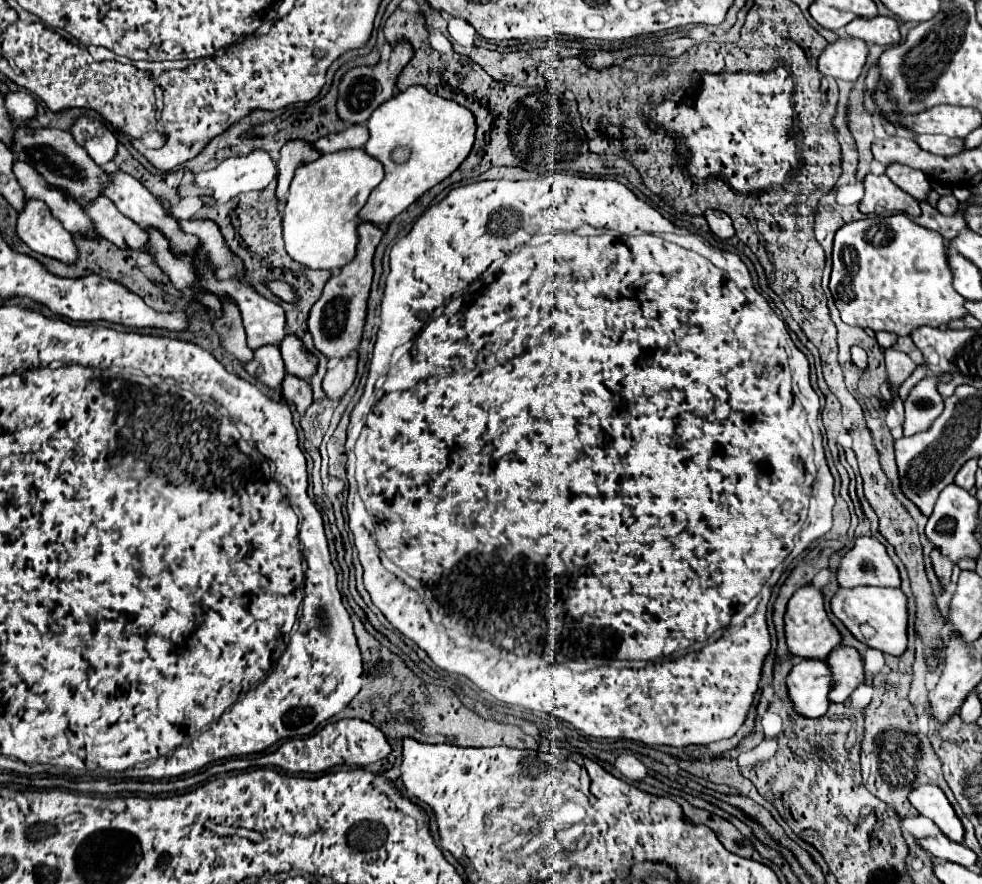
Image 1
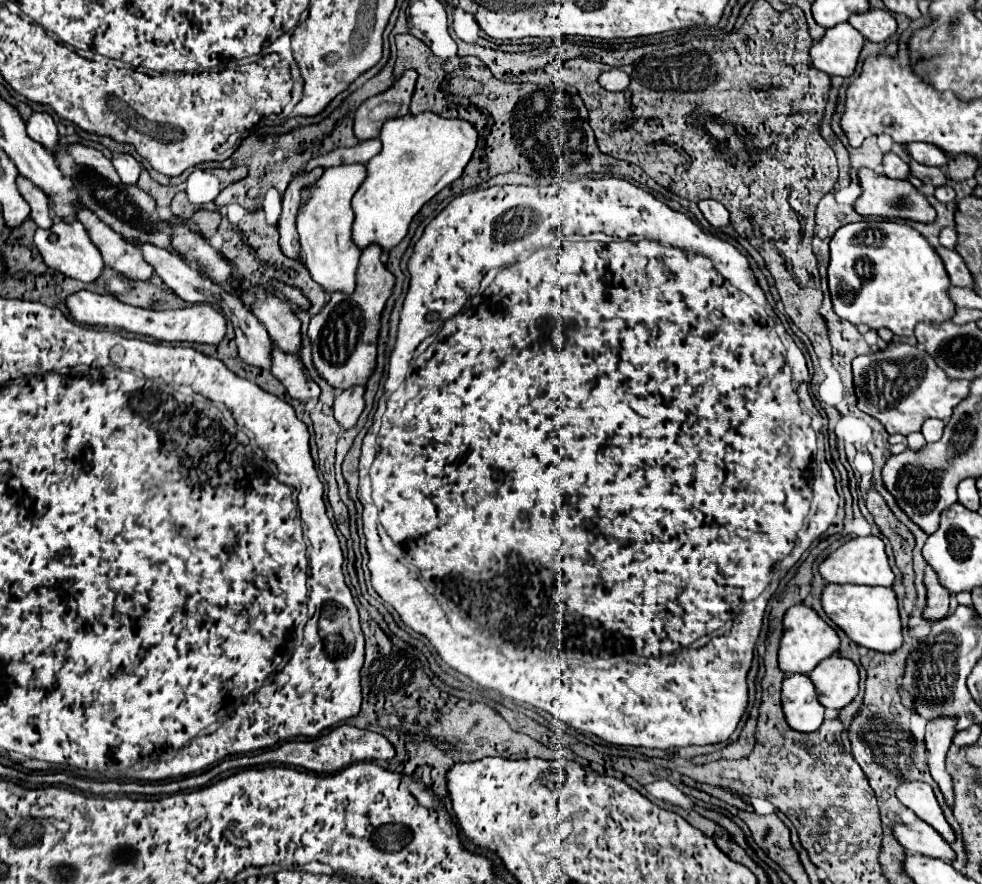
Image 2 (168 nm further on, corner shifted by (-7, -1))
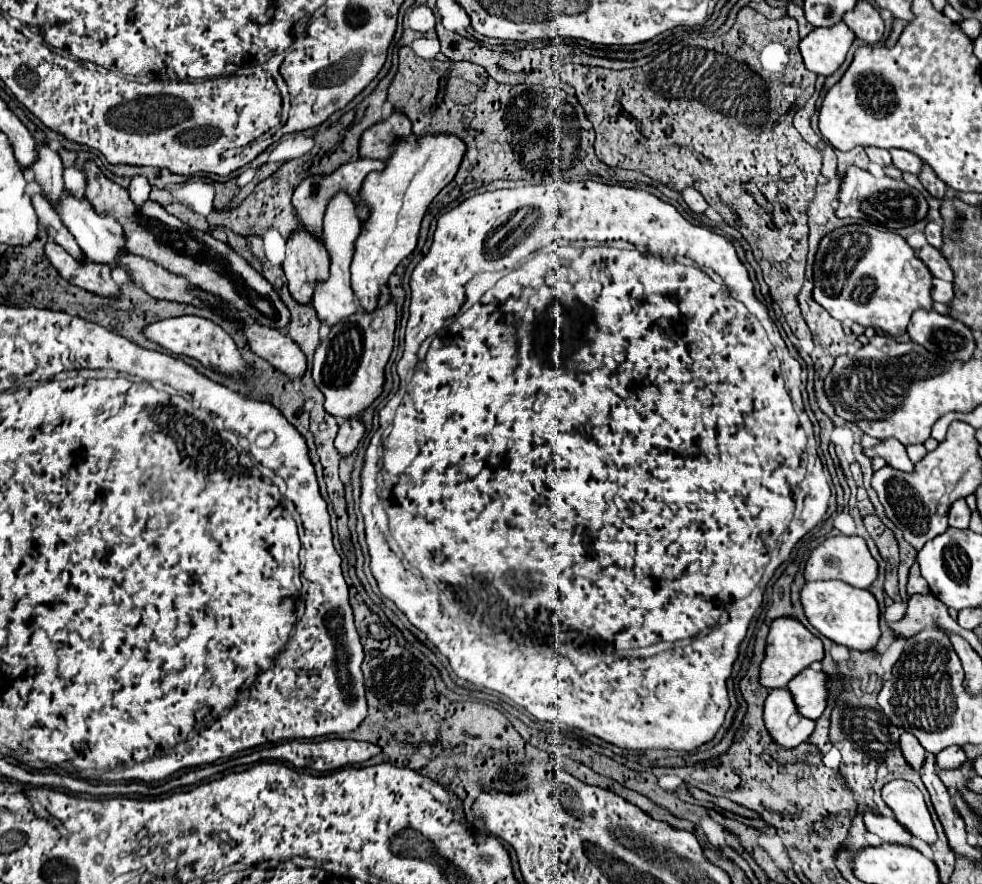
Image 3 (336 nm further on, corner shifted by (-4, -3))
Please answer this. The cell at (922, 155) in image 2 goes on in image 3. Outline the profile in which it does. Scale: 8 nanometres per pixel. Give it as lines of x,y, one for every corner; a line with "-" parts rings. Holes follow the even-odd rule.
893,148
889,150
891,156
893,156
893,164
903,170
903,172
913,172
913,174
919,174
921,172
921,166
925,164
919,156
913,156
911,152
907,150
899,150
899,148

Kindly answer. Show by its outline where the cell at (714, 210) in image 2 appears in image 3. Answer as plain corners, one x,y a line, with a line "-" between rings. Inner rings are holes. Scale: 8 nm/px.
685,188
685,190
681,192
681,196
683,196
683,200
687,202
687,206
689,206
693,212
697,212
697,214
703,214
703,212
709,208
709,204
705,202
705,198
701,198
701,194
699,194
697,190
693,190
693,188

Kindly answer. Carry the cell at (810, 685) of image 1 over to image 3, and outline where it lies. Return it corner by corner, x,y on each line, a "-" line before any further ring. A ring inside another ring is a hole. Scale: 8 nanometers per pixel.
789,688
771,690
765,700
765,726
773,740
783,748
793,748
805,742
815,730
815,720
797,714
797,706

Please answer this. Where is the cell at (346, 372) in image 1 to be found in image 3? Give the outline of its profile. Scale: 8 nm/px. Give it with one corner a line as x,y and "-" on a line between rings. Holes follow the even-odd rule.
345,418
345,422
339,424
339,434
335,438
335,448
339,450
339,454
351,454
363,438
363,432
365,428
359,418

